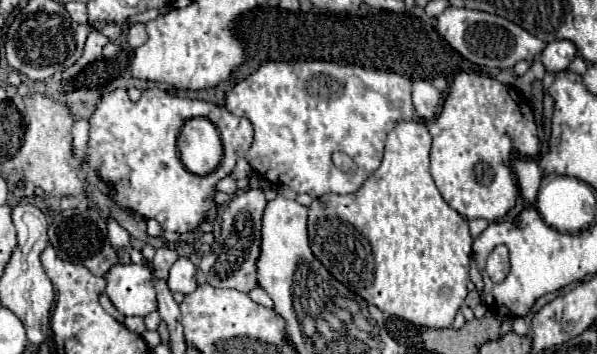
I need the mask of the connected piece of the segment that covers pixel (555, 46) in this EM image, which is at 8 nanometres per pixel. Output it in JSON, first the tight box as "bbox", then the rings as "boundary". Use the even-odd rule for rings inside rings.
{"bbox":[541,39,577,73],"boundary":[[[561,39],[561,41],[551,41],[543,51],[541,51],[541,63],[545,65],[547,71],[559,73],[565,71],[569,67],[569,63],[573,61],[577,49],[571,41]]]}

